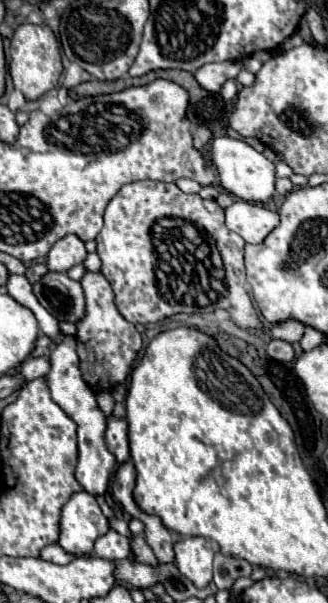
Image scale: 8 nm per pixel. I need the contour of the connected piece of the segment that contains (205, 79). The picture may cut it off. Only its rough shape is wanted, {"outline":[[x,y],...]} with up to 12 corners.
{"outline":[[241,61],[207,63],[193,77],[205,91],[217,93],[235,79]]}

